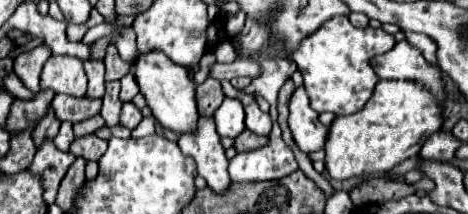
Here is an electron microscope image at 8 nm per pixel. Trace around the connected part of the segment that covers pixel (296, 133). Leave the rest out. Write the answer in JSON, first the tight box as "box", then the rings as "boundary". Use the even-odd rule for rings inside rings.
{"box":[289,88,329,154],"boundary":[[[297,88],[289,102],[289,130],[293,134],[293,140],[297,148],[305,154],[317,152],[325,148],[329,128],[319,122],[319,112],[315,112],[309,106],[309,98],[305,94],[305,88]]]}

